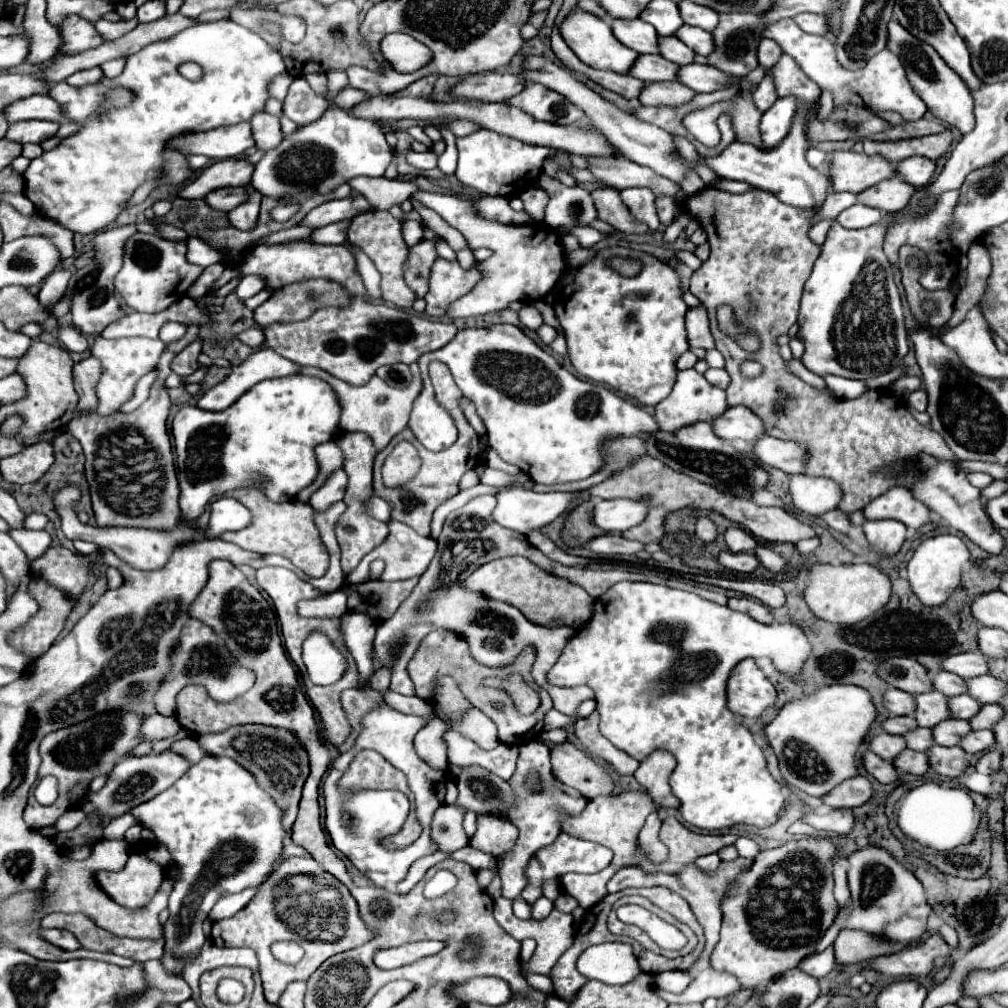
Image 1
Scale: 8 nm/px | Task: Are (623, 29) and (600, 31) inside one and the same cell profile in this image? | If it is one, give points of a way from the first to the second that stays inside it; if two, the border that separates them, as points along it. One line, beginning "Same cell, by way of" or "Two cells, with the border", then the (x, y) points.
Two cells, with the border (610, 20), (614, 36), (624, 46), (635, 50), (639, 55)

